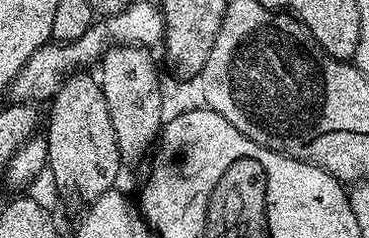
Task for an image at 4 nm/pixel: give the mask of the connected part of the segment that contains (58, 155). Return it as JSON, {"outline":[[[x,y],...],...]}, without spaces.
{"outline":[[[86,71],[72,73],[58,88],[56,95],[49,102],[50,122],[44,130],[48,173],[54,176],[54,185],[58,188],[59,195],[66,201],[83,201],[83,203],[95,201],[109,189],[115,188],[119,184],[118,172],[124,168],[116,143],[116,131],[112,131],[112,119],[108,115],[108,99],[104,99],[101,84],[95,78],[93,81],[88,74]]]}

